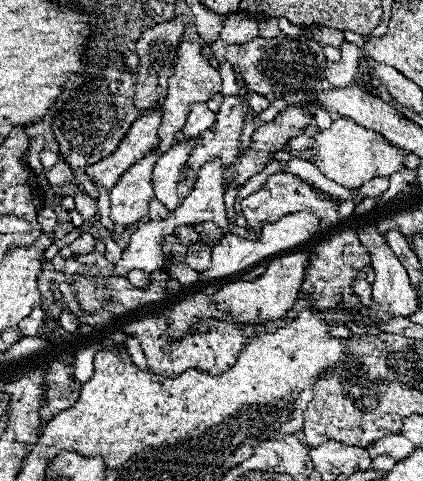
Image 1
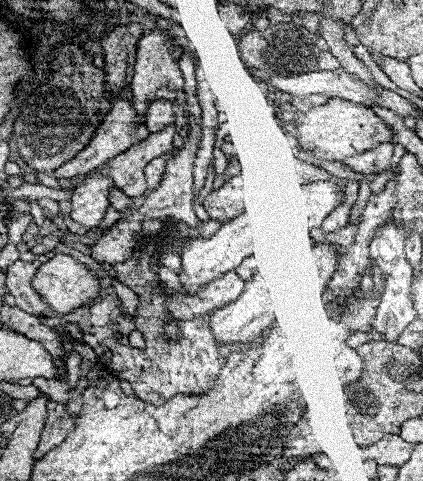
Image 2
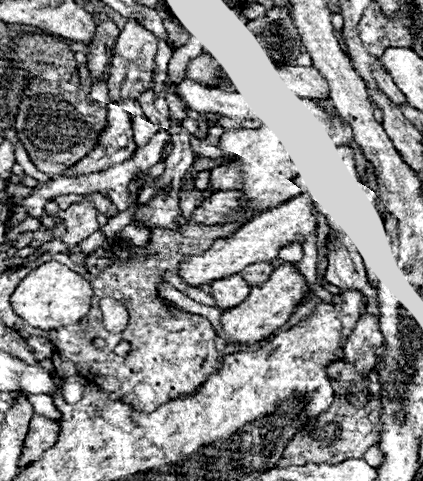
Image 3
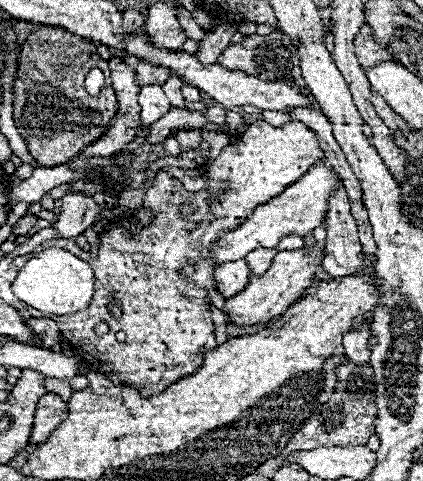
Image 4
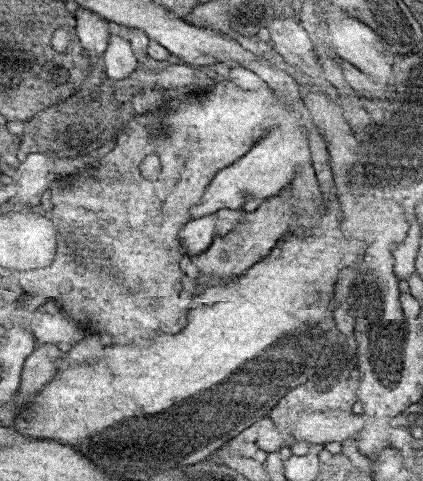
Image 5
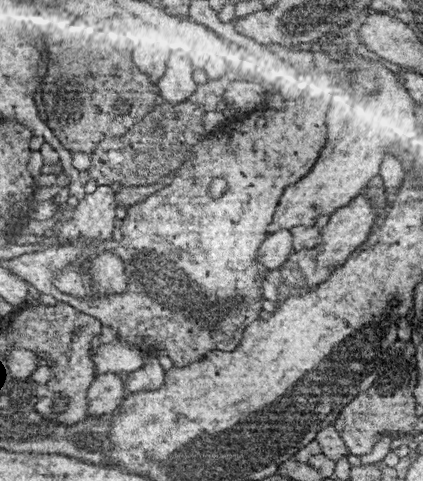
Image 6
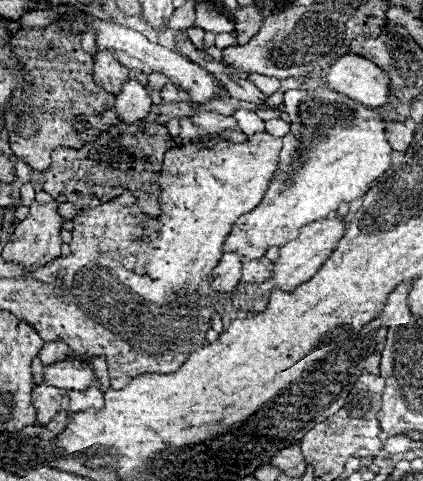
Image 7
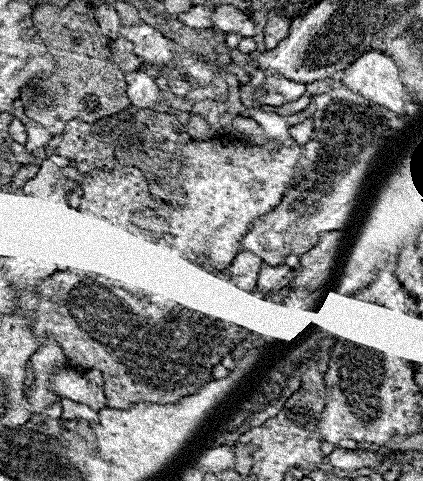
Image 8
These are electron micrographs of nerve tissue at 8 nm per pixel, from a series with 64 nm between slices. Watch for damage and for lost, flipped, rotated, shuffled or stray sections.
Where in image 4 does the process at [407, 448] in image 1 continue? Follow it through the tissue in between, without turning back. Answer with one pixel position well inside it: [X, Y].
[325, 463]

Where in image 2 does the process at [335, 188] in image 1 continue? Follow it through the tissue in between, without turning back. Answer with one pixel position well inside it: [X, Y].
[379, 157]

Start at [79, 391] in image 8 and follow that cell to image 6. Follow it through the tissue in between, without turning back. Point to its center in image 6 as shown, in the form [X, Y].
[117, 358]

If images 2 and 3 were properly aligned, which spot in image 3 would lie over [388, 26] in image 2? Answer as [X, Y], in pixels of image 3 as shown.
[373, 22]

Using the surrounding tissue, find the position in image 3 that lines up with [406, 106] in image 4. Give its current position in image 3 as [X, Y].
[414, 88]

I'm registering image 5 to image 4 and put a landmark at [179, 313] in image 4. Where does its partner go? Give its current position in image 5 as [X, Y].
[142, 272]

